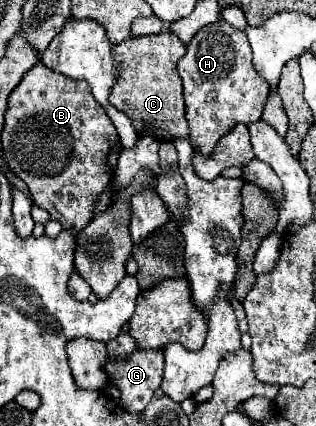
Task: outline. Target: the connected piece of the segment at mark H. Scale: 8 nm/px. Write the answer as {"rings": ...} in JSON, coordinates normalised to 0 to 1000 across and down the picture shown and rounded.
{"rings":[[[706,45],[642,63],[598,96],[592,124],[566,148],[566,176],[592,232],[585,279],[598,289],[598,331],[642,364],[661,364],[680,336],[750,289],[801,289],[826,279],[851,223],[851,195],[794,148],[782,82],[731,68]]]}

